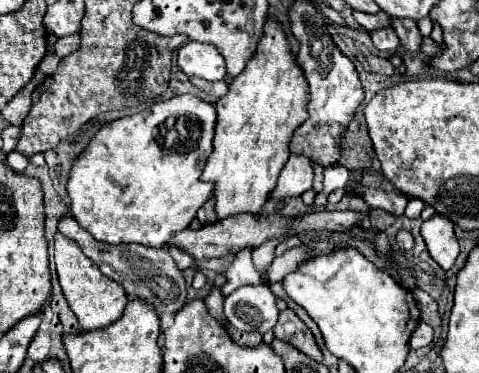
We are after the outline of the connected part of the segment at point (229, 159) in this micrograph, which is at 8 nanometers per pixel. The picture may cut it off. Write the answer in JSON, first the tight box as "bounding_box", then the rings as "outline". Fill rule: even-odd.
{"bounding_box":[202,19,308,219],"outline":[[[268,19],[258,53],[246,69],[230,81],[228,93],[216,101],[218,123],[214,149],[206,161],[202,181],[214,183],[216,217],[226,219],[238,213],[260,215],[276,187],[278,175],[290,157],[290,139],[298,125],[308,119],[308,87],[300,65],[290,53],[288,39],[278,21]]]}

